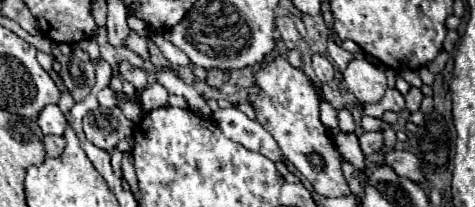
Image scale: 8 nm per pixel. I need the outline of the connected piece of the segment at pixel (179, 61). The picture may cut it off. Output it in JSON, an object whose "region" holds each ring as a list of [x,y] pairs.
{"region":[[[150,36],[150,38],[158,44],[158,48],[162,50],[162,54],[166,56],[166,60],[168,60],[170,64],[174,64],[174,66],[190,66],[188,56],[186,56],[182,50],[178,50],[172,42],[168,42],[166,38],[156,38],[156,36]]]}

